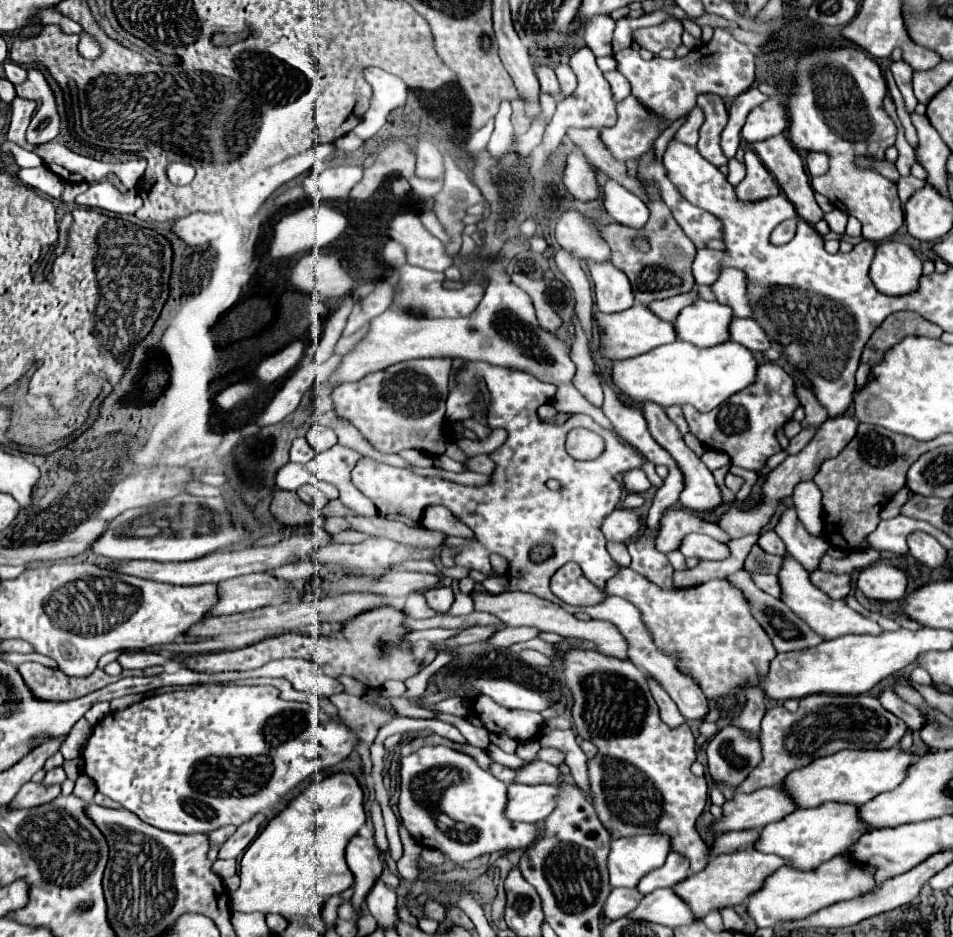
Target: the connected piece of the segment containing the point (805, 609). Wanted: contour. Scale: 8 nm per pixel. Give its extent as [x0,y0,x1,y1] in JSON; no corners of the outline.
[777,553,883,641]

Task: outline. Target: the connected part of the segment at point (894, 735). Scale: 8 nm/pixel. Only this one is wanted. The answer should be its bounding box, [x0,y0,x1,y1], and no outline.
[735,695,907,793]

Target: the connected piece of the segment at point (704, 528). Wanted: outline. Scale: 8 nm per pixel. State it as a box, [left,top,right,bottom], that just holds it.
[655,507,729,553]

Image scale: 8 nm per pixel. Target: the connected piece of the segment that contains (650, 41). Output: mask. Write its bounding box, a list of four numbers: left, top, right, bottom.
[633,17,683,55]

